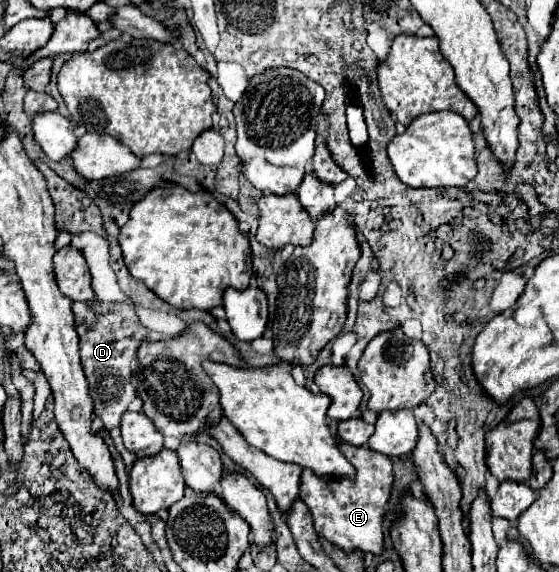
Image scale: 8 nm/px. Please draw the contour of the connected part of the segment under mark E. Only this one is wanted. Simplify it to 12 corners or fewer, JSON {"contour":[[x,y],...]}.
{"contour":[[340,443],[356,481],[304,469],[316,533],[378,555],[394,473],[384,453]]}

